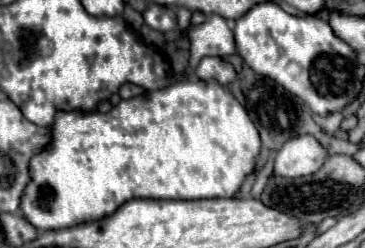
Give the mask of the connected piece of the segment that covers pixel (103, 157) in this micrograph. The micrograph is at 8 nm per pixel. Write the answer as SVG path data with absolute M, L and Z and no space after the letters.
M178 81L166 89L160 91L152 91L128 101L120 101L112 111L108 113L58 113L58 119L52 127L52 143L46 151L34 155L34 159L30 161L30 173L32 173L32 181L24 191L24 199L22 199L22 213L24 217L38 227L40 231L48 231L48 229L64 229L64 227L74 227L74 225L82 225L82 223L90 223L90 221L98 221L104 217L114 215L114 211L118 211L118 207L122 207L122 203L130 201L130 199L214 199L214 197L234 197L238 193L238 189L242 187L244 179L254 171L256 167L256 159L260 155L260 133L254 127L254 123L250 121L246 109L238 103L238 99L232 95L230 89L222 87L218 81Z

